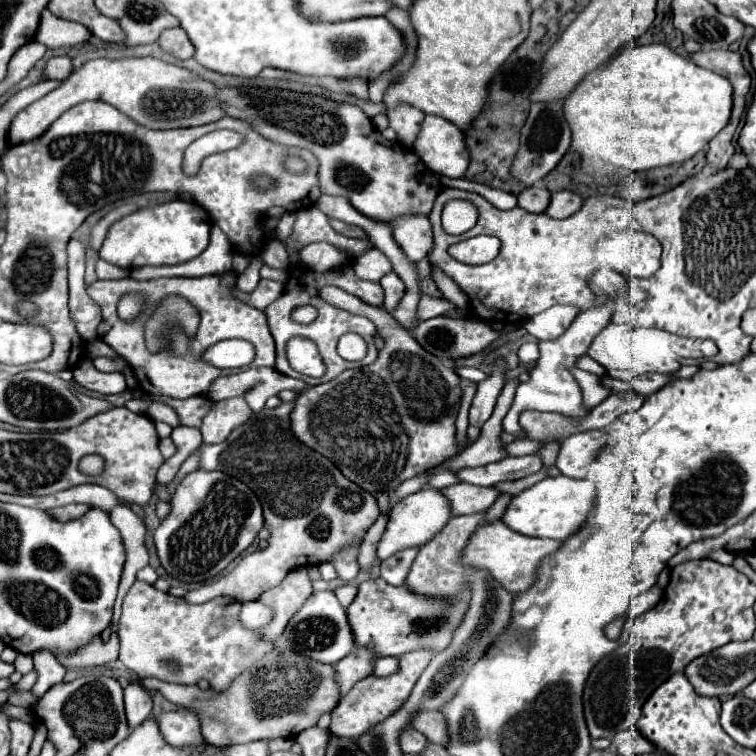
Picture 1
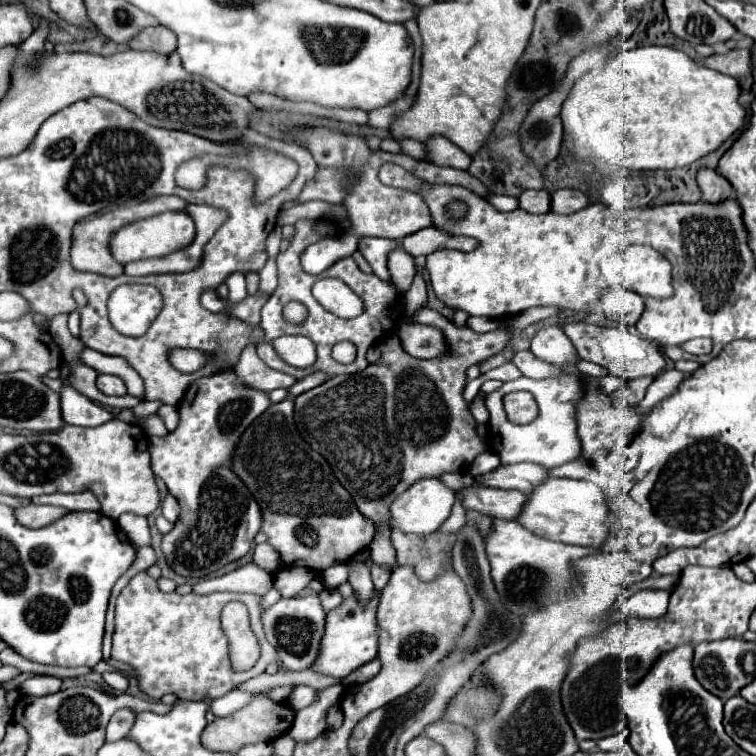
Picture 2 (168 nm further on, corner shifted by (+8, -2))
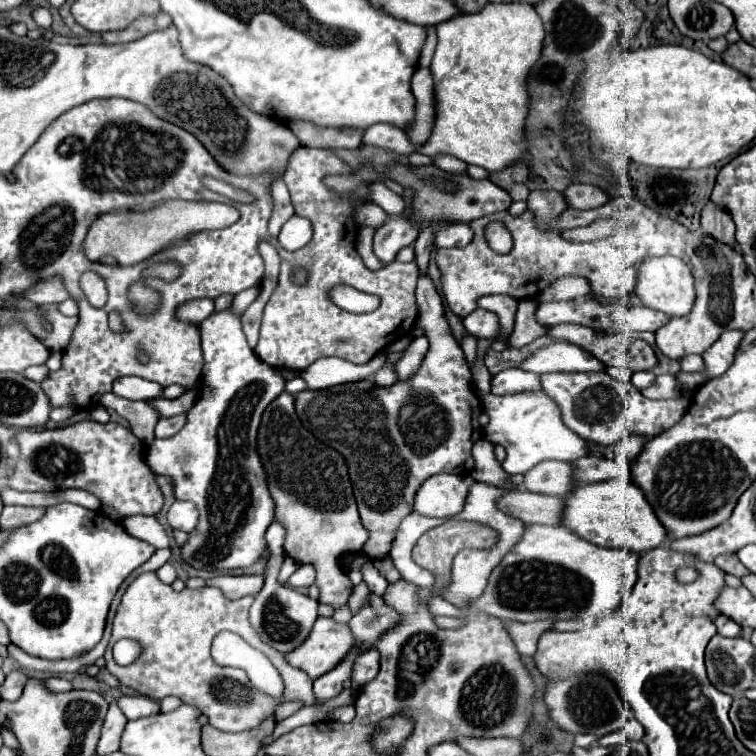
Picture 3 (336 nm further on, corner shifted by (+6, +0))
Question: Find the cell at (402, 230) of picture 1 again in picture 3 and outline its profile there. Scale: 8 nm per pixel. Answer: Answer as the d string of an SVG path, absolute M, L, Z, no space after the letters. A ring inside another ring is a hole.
M453 223L441 227L435 237L437 247L467 247L473 241L473 229L467 223Z

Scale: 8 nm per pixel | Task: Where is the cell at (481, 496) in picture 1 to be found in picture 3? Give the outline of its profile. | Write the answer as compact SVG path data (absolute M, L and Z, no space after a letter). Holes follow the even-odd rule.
M507 491L499 499L499 507L505 513L519 517L527 525L561 525L563 505L561 497L531 491Z

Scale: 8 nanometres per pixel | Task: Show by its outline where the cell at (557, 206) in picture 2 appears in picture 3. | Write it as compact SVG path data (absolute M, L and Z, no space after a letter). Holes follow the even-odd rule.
M573 183L563 195L573 209L595 209L609 201L609 195L605 191L585 183Z

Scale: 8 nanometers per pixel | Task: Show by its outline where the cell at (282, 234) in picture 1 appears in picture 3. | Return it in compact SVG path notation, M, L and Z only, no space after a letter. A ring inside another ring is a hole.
M293 215L285 225L283 225L279 237L281 247L285 247L287 251L297 251L301 247L305 247L311 239L313 231L311 231L311 223L299 215Z

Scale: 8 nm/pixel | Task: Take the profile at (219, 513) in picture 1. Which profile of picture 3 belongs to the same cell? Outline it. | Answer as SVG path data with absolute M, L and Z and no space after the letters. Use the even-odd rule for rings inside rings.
M229 309L209 315L201 325L201 347L203 347L203 375L199 385L199 399L187 411L185 427L169 439L153 439L149 445L147 463L159 475L165 475L173 483L175 499L193 501L201 513L197 529L191 533L189 541L181 547L183 561L195 569L209 571L227 571L251 567L267 549L265 531L275 519L275 503L267 489L267 473L257 453L257 429L261 413L265 407L285 389L283 375L263 363L255 351L247 345L247 339L241 329L241 321Z

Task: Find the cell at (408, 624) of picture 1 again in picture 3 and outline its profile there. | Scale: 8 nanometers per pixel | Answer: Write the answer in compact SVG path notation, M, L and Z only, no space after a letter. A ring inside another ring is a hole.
M319 617L303 645L285 653L291 667L305 671L311 679L331 671L355 645L347 625L339 625L333 619Z

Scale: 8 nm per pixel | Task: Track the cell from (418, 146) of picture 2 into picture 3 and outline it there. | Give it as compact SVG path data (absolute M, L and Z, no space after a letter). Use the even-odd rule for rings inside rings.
M439 155L439 157L433 157L435 159L435 165L439 169L443 169L445 173L449 175L457 175L457 173L465 173L467 171L467 163L451 157L451 155Z

